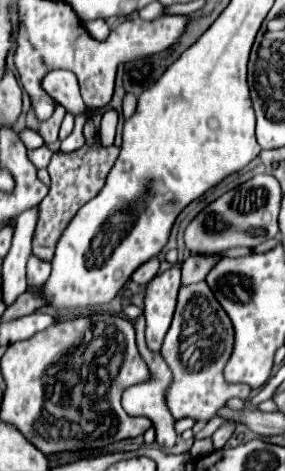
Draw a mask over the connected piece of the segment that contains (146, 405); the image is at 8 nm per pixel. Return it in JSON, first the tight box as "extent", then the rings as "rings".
{"extent":[122,317,176,449],"rings":[[[138,317],[134,321],[134,327],[136,327],[136,345],[138,345],[138,351],[142,355],[142,359],[146,361],[146,365],[150,367],[150,373],[152,373],[152,381],[148,383],[140,383],[140,385],[134,385],[130,389],[124,391],[122,395],[122,407],[126,411],[134,411],[134,415],[142,415],[142,417],[150,417],[152,419],[152,425],[156,427],[156,443],[162,447],[162,449],[170,449],[174,447],[176,443],[176,431],[174,431],[174,417],[168,409],[168,401],[166,401],[166,391],[168,387],[172,385],[172,371],[168,369],[164,357],[160,353],[154,353],[146,347],[144,343],[144,317]]]}

